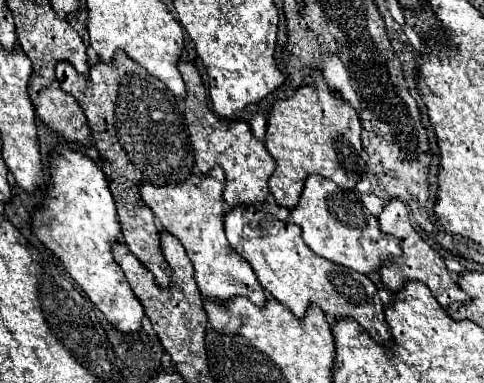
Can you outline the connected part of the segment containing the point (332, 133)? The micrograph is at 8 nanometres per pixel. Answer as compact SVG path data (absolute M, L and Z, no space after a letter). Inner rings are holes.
M314 73L314 85L300 87L294 97L276 101L268 117L264 145L276 161L276 171L268 179L270 191L278 205L294 209L310 175L320 175L338 183L342 189L354 189L364 175L362 159L362 125L356 111L326 85L320 73Z

